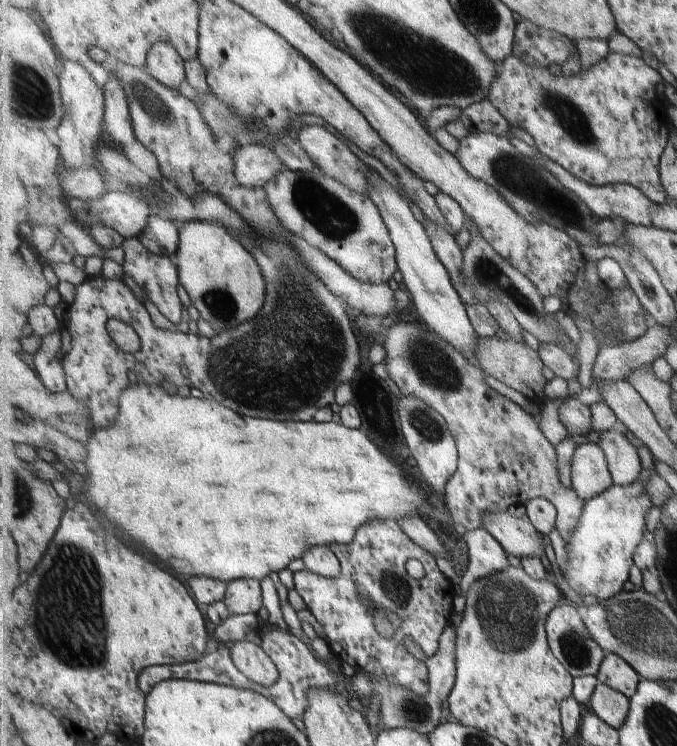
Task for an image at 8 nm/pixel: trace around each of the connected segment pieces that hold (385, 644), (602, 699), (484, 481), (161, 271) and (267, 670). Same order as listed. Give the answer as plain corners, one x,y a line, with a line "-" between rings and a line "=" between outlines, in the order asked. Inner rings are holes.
379,519
364,524
355,535
355,540
348,545
332,544
331,548
342,564
342,573
337,579
319,576
309,569
294,574
296,590
307,608
325,630
324,640
343,668
347,671
363,670
371,676
389,677
392,683
401,685
424,697
430,689
430,672
426,661
418,660
407,652
403,640
409,637
418,644
427,658
432,657
440,647
443,631
455,612
455,590
447,576
441,572
436,556
417,544
396,520
-
415,558
423,564
425,576
415,579
407,572
407,560
-
366,597
376,608
395,612
401,620
401,626
390,638
383,638
373,624
374,606
362,599
=
600,682
593,693
590,705
597,716
619,730
629,716
631,701
621,691
=
398,319
391,324
383,341
386,357
384,362
390,378
405,397
417,397
434,409
440,411
448,420
460,452
458,470
446,484
442,499
451,511
455,522
468,531
484,528
484,512
498,513
509,510
511,506
526,506
530,500
545,497
558,510
556,528
566,541
579,524
585,501
577,491
565,486
559,472
559,459
556,446
544,435
538,418
527,414
519,404
501,396
499,392
485,384
485,373
475,366
465,354
452,344
443,340
424,322
=
139,237
125,239
123,247
126,250
126,259
123,264
126,274
131,276
136,284
146,292
148,298
169,321
176,326
181,324
184,306
177,292
180,274
175,260
167,255
156,255
151,252
=
238,641
231,645
231,652
237,668
254,683
270,687
278,681
279,666
271,660
262,644

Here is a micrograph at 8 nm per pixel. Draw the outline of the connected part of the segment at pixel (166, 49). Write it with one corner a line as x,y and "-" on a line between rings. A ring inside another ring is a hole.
157,43
148,54
149,74
159,82
180,90
186,80
186,61
179,51
169,43

